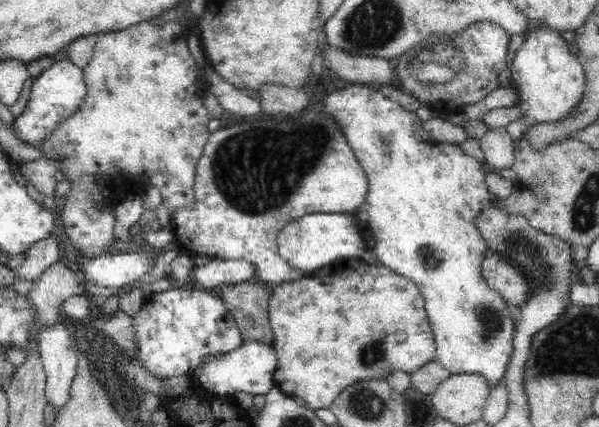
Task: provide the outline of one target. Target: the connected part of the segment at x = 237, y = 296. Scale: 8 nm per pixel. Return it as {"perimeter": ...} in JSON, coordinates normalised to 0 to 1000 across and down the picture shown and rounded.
{"perimeter":[[[412,658],[372,672],[364,689],[391,738],[406,801],[432,799],[456,808],[447,754],[449,672],[432,658]]]}

